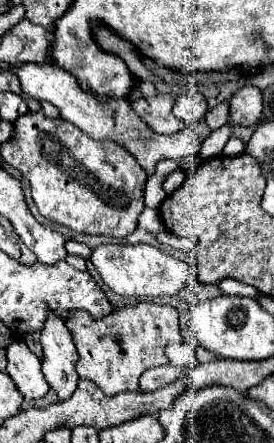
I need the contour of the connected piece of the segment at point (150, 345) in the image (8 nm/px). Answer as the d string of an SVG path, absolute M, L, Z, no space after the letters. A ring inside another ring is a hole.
M138 303L114 309L112 315L104 317L104 321L92 321L88 313L76 313L68 329L80 355L76 365L80 379L96 383L108 395L138 391L138 379L146 369L168 365L164 347L168 343L182 341L178 329L178 313L168 305L156 303Z

